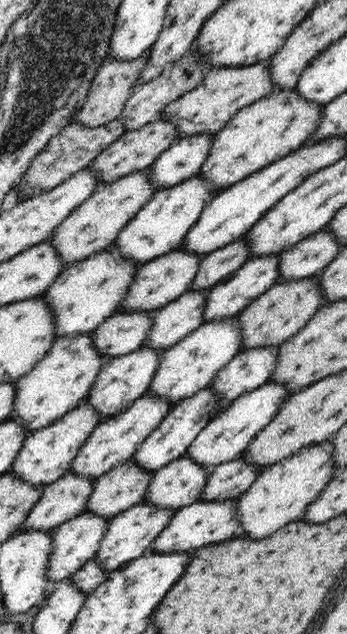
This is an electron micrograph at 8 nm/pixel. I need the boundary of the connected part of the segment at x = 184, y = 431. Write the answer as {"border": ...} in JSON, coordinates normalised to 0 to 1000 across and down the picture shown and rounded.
{"border":[[[614,610],[573,614],[553,623],[501,639],[493,650],[464,664],[464,669],[395,707],[395,713],[383,716],[380,722],[409,738],[447,744],[473,732],[527,719],[530,715],[539,715],[539,707],[556,700],[568,685],[597,675],[597,669],[640,648],[640,625]]]}

